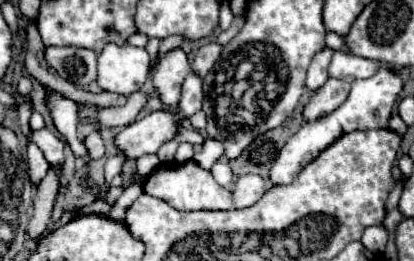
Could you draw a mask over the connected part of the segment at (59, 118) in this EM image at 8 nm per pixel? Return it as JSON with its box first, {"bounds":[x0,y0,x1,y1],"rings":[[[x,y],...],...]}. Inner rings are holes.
{"bounds":[49,95,87,157],"rings":[[[49,95],[49,97],[53,101],[51,117],[53,117],[53,123],[55,123],[57,131],[69,141],[75,157],[85,157],[87,149],[81,145],[81,141],[77,141],[77,135],[75,135],[75,129],[77,129],[77,123],[79,123],[77,105],[71,103],[71,101],[63,101],[61,103],[61,99],[55,99],[53,95]]]}

